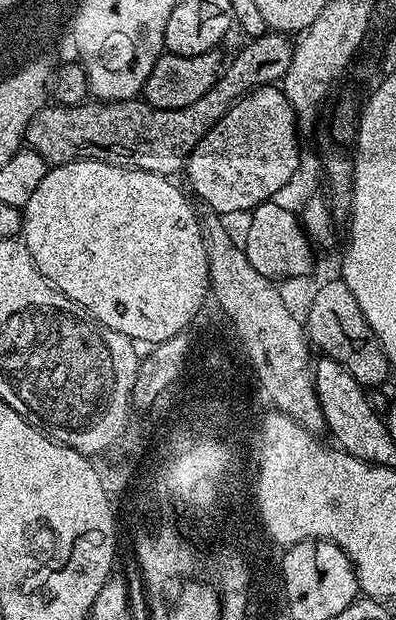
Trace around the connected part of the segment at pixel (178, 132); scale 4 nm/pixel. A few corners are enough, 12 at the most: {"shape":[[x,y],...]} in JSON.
{"shape":[[290,36],[246,47],[177,111],[141,97],[45,105],[25,143],[49,165],[98,159],[176,176],[256,87],[284,80]]}

